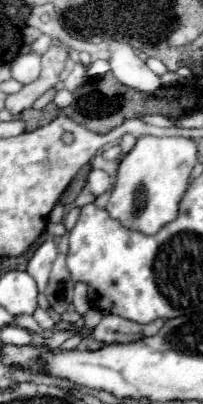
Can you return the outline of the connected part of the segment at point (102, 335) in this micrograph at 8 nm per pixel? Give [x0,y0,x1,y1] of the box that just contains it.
[56,313,164,343]

